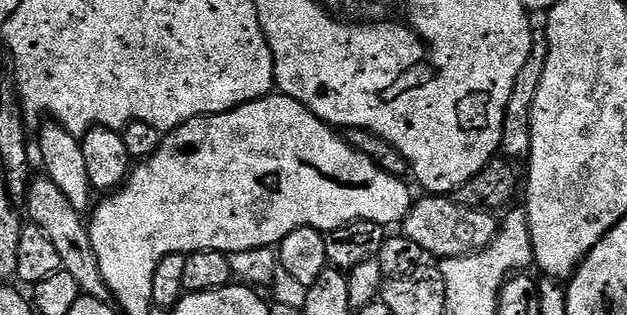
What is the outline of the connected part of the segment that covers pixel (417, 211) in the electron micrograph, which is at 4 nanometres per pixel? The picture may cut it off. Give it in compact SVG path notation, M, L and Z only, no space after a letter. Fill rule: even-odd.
M421 196L413 203L403 223L404 237L415 240L426 255L437 257L437 260L458 258L464 254L476 254L496 236L499 222L488 210L472 210L460 206L449 196Z

